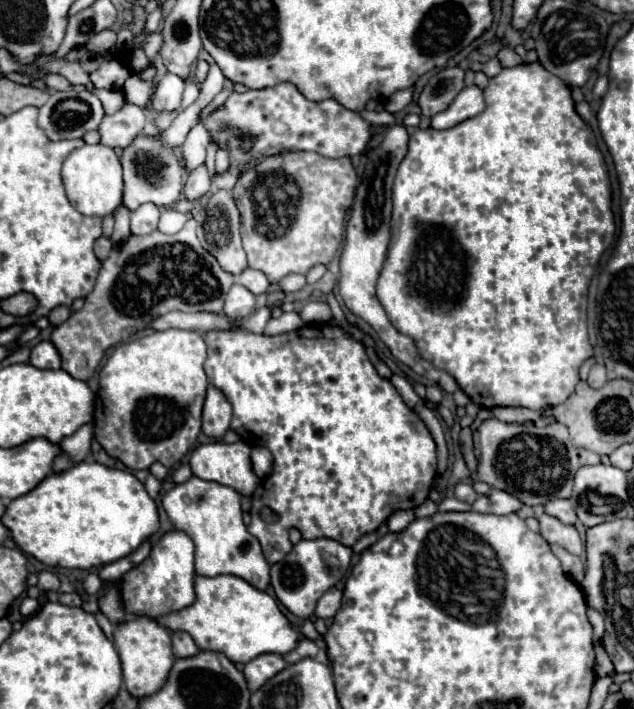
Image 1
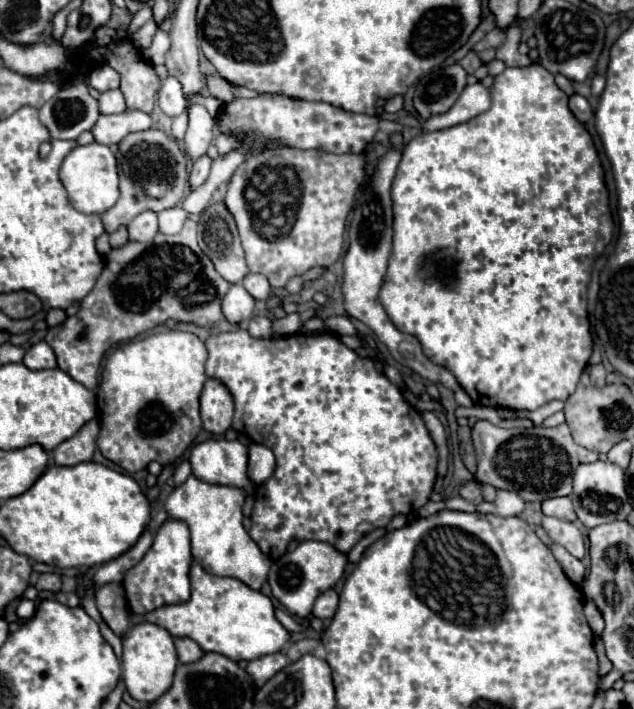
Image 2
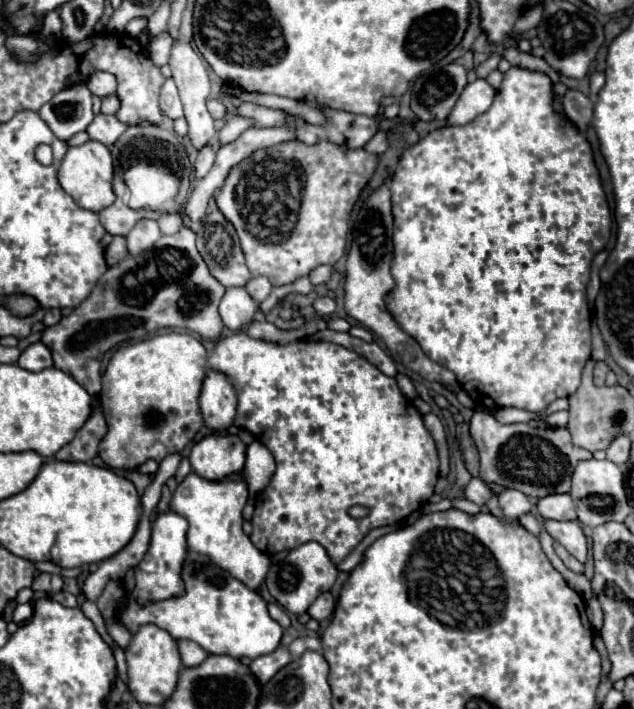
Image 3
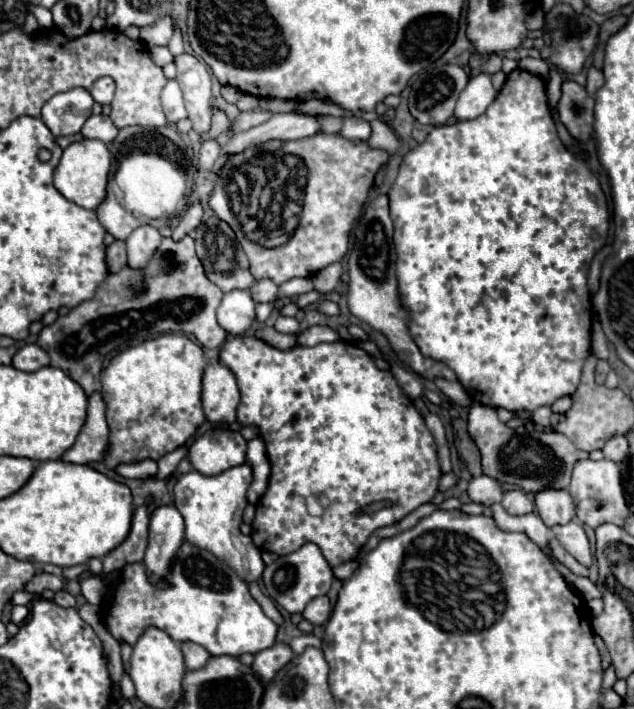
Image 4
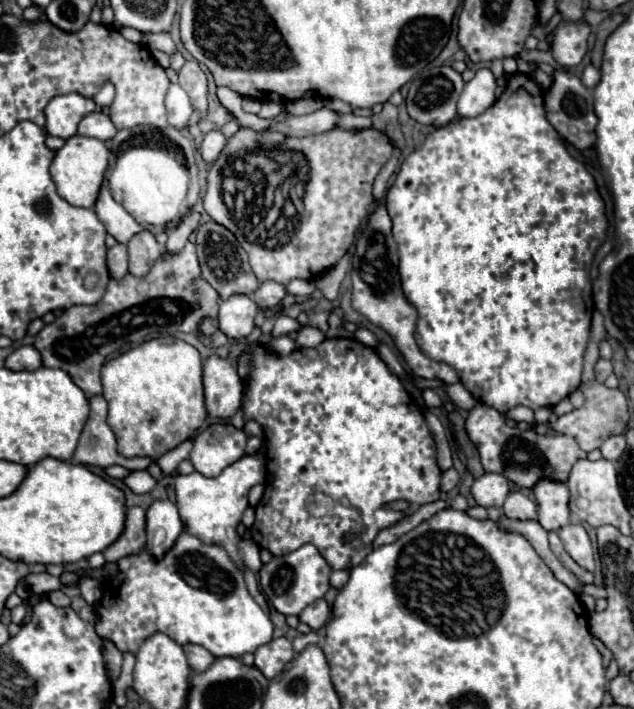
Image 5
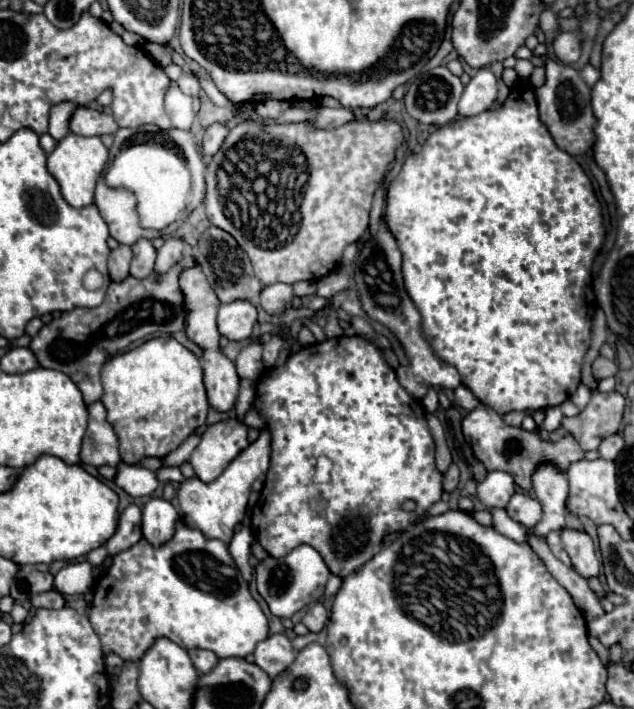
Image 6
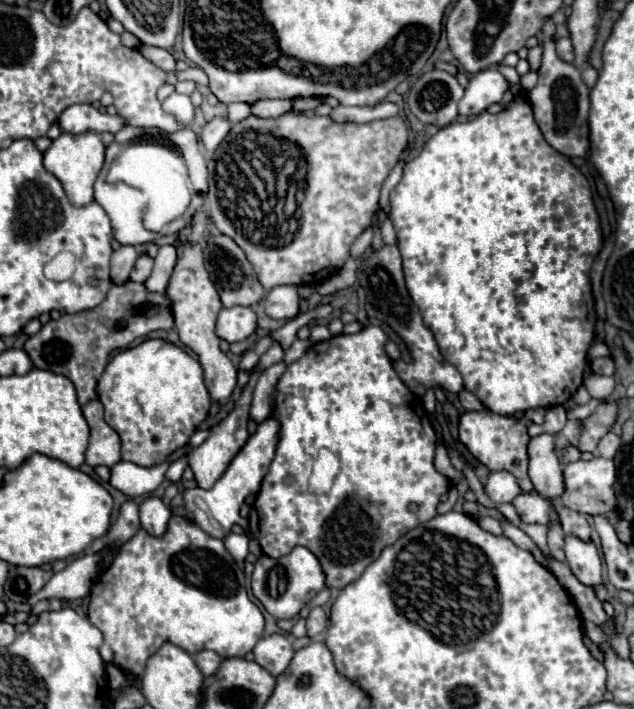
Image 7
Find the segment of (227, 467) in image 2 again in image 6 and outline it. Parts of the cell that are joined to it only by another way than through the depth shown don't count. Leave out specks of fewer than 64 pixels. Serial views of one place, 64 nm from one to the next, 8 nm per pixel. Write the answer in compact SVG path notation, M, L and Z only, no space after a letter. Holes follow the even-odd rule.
M236 418L210 424L190 456L190 464L202 482L216 480L222 470L248 446L248 428Z

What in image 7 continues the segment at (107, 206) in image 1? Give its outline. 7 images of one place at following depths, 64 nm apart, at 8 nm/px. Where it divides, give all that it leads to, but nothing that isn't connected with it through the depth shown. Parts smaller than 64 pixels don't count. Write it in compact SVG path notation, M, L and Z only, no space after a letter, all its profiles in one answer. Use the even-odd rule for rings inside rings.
M64 132L44 152L46 170L60 180L68 200L74 206L86 206L94 200L92 198L92 186L94 186L94 180L96 180L100 168L104 166L104 152L106 152L106 148L100 140L100 134L96 134L96 132L86 132L86 134L68 134L68 132Z

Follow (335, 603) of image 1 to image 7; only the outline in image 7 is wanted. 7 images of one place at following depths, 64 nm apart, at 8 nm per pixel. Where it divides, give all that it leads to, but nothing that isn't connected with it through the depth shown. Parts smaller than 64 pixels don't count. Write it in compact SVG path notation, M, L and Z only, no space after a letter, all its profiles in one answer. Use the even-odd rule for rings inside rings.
M316 606L310 616L306 618L306 630L308 630L308 636L310 638L318 638L324 630L326 630L326 624L328 624L328 616L324 612L324 608Z

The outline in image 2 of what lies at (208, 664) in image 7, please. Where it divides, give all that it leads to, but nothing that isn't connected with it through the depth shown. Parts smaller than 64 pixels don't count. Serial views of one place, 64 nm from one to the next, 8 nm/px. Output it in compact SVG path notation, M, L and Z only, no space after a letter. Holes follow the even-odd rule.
M174 638L174 644L180 664L190 664L192 660L200 660L200 656L204 656L202 648L192 638Z

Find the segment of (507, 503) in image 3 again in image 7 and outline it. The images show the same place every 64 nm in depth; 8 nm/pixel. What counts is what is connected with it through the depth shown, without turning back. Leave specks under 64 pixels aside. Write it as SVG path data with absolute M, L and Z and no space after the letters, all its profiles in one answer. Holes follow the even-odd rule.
M520 492L520 496L516 496L516 500L512 500L512 506L516 508L518 516L526 524L544 524L544 522L548 522L550 504L548 504L546 498L542 498L536 492L530 492L530 494Z

